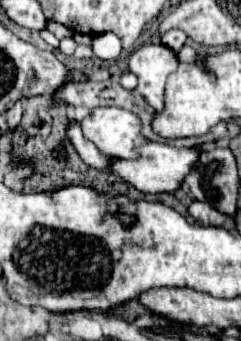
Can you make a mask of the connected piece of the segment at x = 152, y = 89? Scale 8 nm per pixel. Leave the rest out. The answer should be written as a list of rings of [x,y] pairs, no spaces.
[[[141,45],[129,57],[129,71],[137,75],[137,91],[145,97],[145,101],[155,109],[163,109],[163,87],[169,73],[173,73],[179,65],[179,59],[173,49],[167,45]]]

